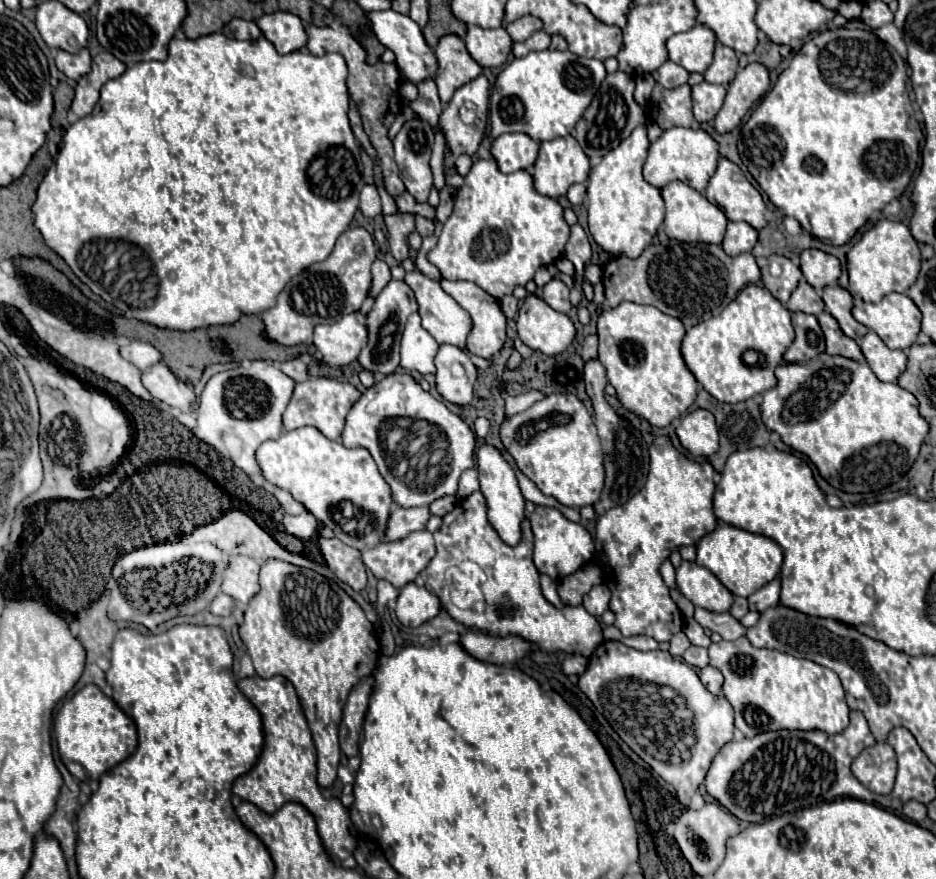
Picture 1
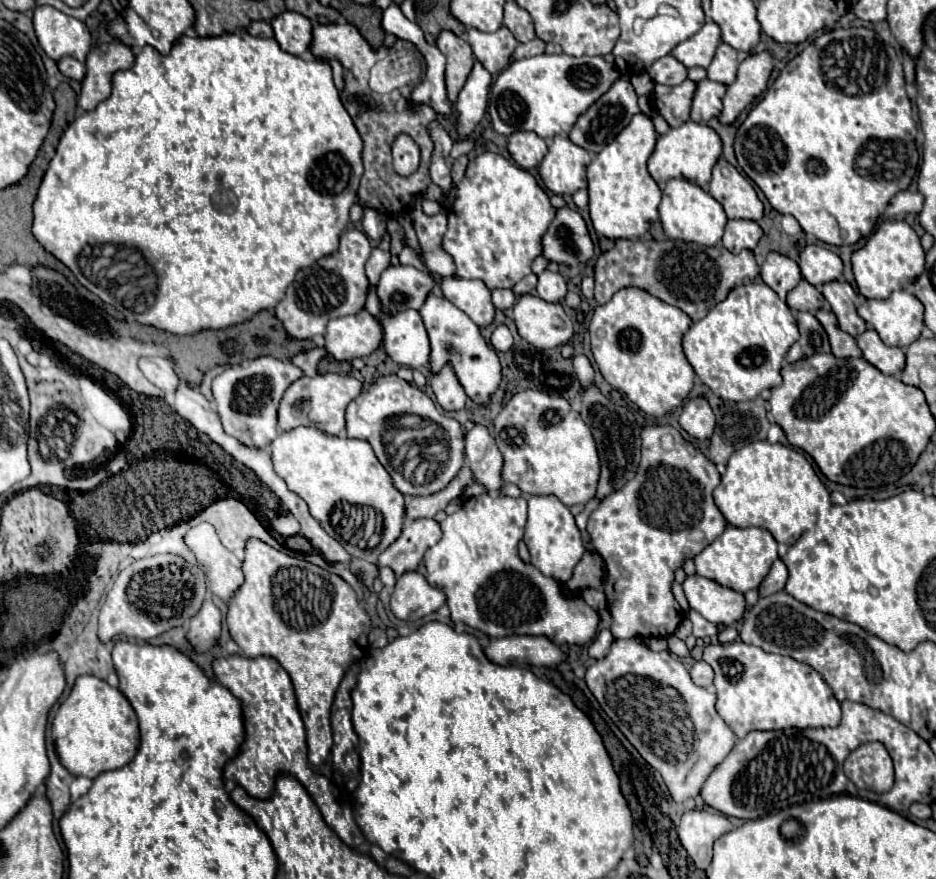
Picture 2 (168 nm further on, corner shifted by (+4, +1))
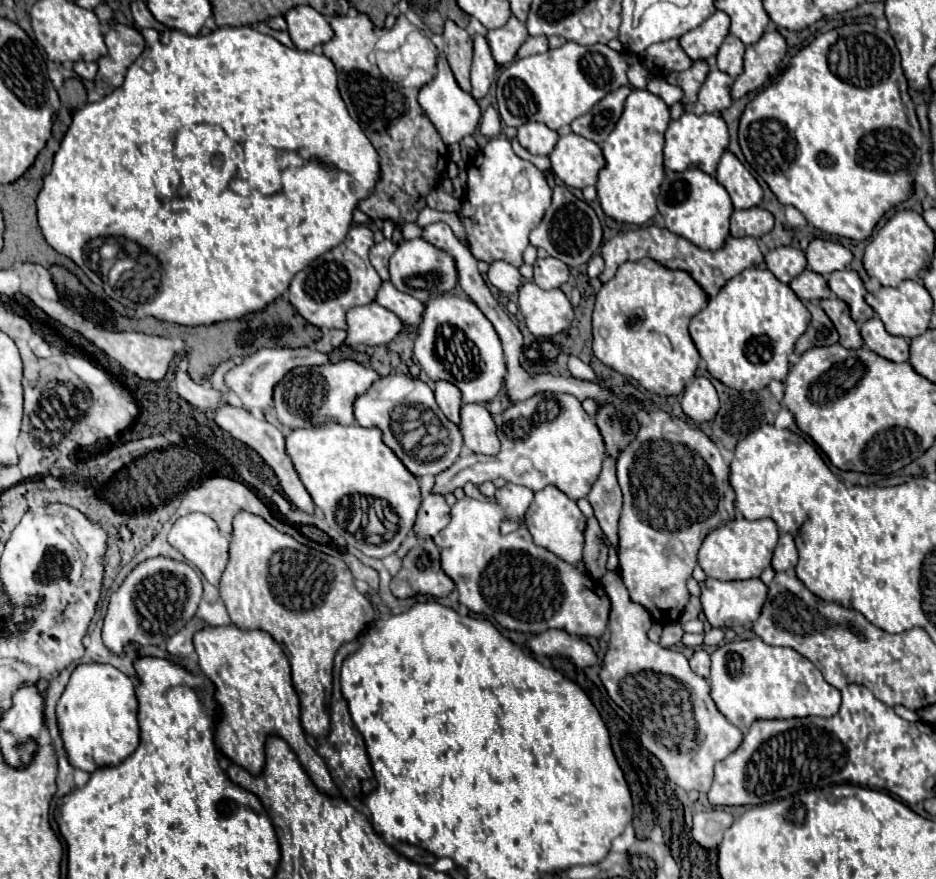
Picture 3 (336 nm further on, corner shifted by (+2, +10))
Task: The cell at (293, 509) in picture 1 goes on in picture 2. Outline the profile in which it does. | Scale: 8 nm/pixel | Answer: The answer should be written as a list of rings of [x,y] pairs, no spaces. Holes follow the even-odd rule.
[[[258,357],[244,365],[228,367],[222,375],[212,381],[216,411],[220,413],[224,431],[248,447],[266,447],[278,435],[276,431],[276,409],[290,383],[300,379],[304,373],[290,361],[276,357]]]

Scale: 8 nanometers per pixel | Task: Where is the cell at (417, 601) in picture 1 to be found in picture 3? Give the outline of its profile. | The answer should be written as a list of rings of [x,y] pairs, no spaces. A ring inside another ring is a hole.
[[[432,540],[418,542],[404,556],[400,572],[390,582],[390,590],[396,598],[444,598],[454,590],[454,582],[440,570],[440,550],[436,550]]]

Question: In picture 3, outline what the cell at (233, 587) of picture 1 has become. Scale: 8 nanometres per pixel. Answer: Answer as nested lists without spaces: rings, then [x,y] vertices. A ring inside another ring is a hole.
[[[192,512],[192,514],[180,518],[180,520],[172,526],[172,530],[170,530],[170,534],[168,534],[168,542],[170,542],[172,546],[176,546],[176,548],[184,554],[184,558],[186,558],[192,566],[196,566],[212,586],[218,586],[220,576],[222,576],[222,572],[224,572],[224,568],[226,568],[226,564],[228,564],[228,560],[230,560],[230,552],[228,552],[230,542],[220,534],[216,522],[214,522],[208,514]]]

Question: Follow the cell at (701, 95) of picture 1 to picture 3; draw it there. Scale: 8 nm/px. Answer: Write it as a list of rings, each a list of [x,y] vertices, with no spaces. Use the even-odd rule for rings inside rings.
[[[710,70],[700,92],[698,92],[698,102],[694,104],[694,112],[696,114],[704,114],[704,112],[722,112],[732,104],[730,98],[730,86],[732,86],[732,78],[720,70]]]

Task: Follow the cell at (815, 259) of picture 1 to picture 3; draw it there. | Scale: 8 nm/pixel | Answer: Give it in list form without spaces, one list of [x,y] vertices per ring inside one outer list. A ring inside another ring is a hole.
[[[814,238],[806,248],[806,260],[814,272],[826,276],[834,270],[844,270],[850,266],[852,252],[838,242]]]

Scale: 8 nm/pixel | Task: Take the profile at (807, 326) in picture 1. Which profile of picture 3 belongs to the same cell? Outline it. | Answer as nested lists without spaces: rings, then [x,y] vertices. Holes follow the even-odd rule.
[[[804,302],[804,306],[812,314],[812,320],[810,320],[806,332],[796,342],[794,352],[798,356],[804,354],[804,350],[810,350],[814,346],[830,346],[830,344],[838,342],[838,332],[834,328],[834,324],[830,322],[830,318],[826,316],[826,312],[812,302]]]

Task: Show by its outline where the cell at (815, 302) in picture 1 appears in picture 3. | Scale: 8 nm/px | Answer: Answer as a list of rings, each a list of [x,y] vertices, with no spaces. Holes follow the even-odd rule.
[[[808,268],[798,278],[794,278],[790,282],[790,288],[794,290],[794,294],[800,300],[808,300],[808,302],[818,302],[822,298],[830,298],[832,296],[826,280],[820,274],[808,270]]]

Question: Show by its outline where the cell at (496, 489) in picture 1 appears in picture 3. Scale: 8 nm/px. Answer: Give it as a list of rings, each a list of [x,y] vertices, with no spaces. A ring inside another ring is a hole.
[[[464,404],[460,410],[460,430],[466,448],[476,454],[498,454],[500,440],[496,436],[496,424],[490,412],[482,404]]]

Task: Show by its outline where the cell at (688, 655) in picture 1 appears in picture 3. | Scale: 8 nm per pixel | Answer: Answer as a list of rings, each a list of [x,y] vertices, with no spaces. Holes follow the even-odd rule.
[[[676,622],[676,624],[668,624],[668,626],[664,626],[660,644],[662,644],[664,648],[672,648],[672,646],[680,644],[682,636],[684,636],[684,630],[682,630],[682,626],[680,626],[678,622]]]

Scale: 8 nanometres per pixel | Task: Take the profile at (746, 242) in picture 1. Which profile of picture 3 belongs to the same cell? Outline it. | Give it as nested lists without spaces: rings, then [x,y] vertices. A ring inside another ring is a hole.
[[[760,206],[748,210],[734,210],[730,218],[730,234],[734,238],[750,236],[758,240],[762,234],[770,232],[772,226],[774,226],[772,214]]]

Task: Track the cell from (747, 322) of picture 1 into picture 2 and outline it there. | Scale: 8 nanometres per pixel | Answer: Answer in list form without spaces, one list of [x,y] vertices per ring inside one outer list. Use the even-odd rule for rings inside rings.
[[[748,283],[734,287],[730,295],[720,301],[704,319],[696,321],[684,333],[684,353],[698,373],[698,377],[722,399],[728,401],[746,401],[756,399],[762,391],[774,389],[782,383],[782,361],[788,349],[798,341],[798,325],[790,307],[764,283]]]

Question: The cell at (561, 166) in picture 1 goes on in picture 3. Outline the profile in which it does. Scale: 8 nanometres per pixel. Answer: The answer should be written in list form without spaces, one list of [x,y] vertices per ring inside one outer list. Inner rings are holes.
[[[574,132],[560,134],[554,152],[550,154],[552,172],[566,186],[586,188],[598,180],[598,170],[604,166],[602,150],[596,142]]]

